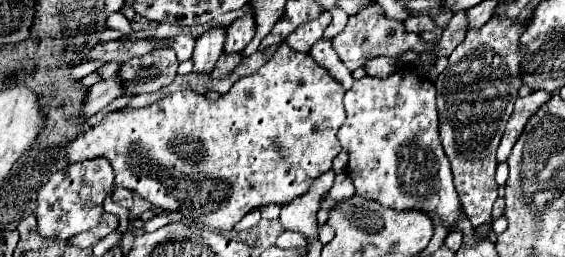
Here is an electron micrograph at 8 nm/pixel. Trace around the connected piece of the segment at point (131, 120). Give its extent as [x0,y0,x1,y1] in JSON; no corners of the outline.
[65,43,345,231]

